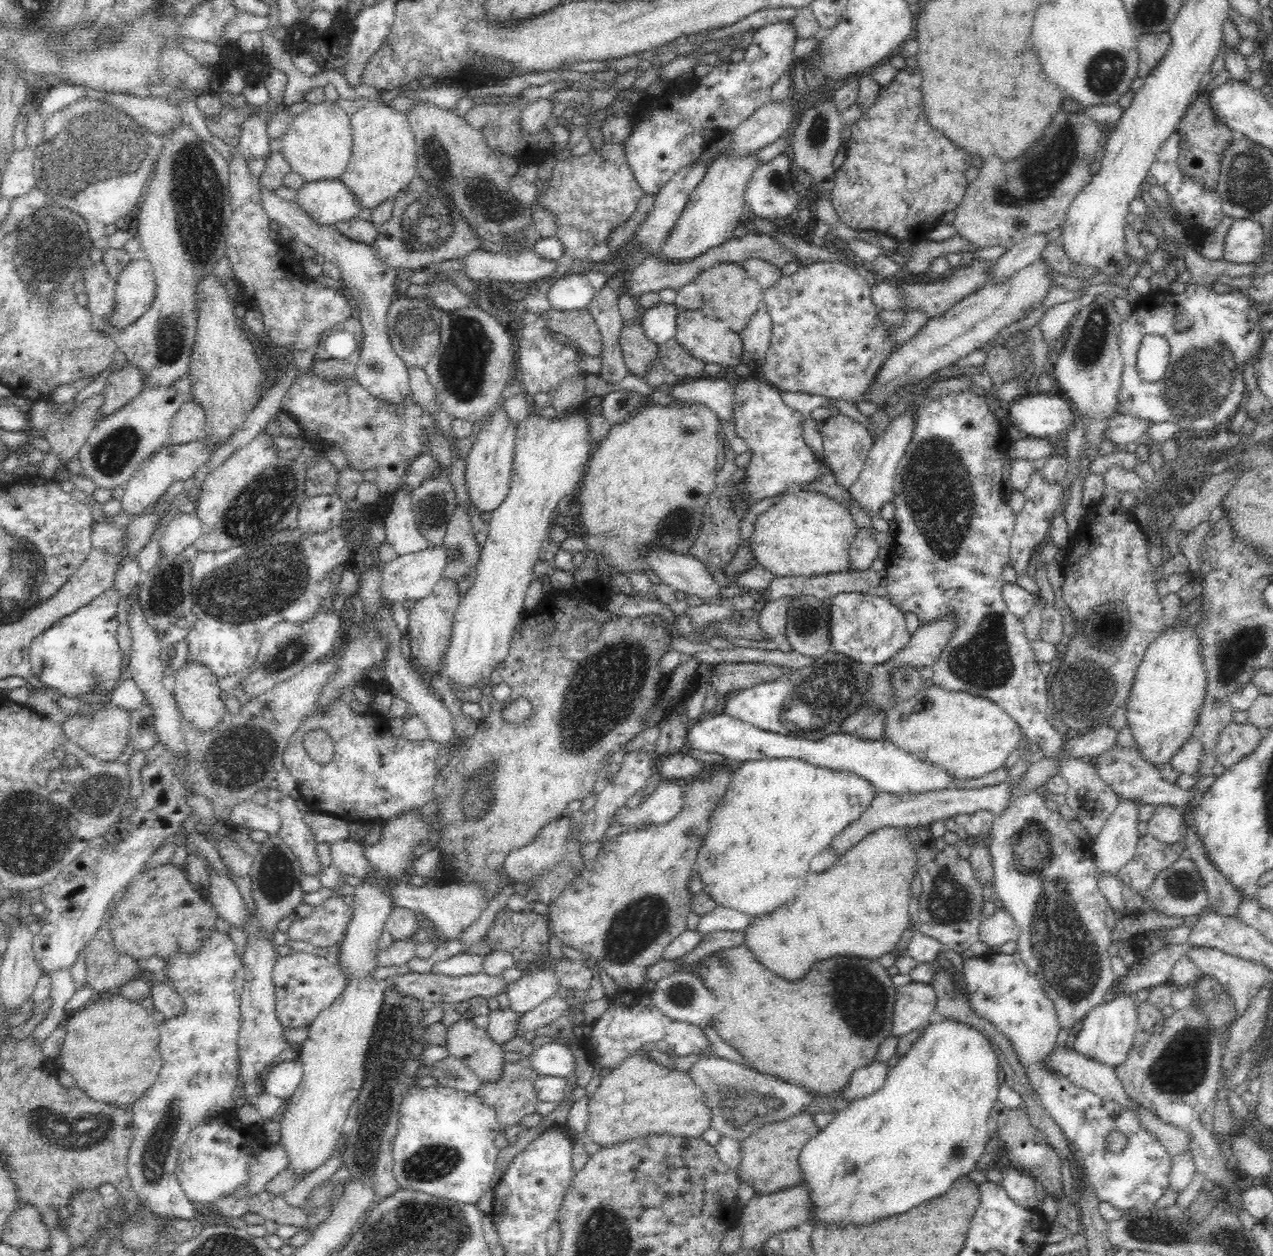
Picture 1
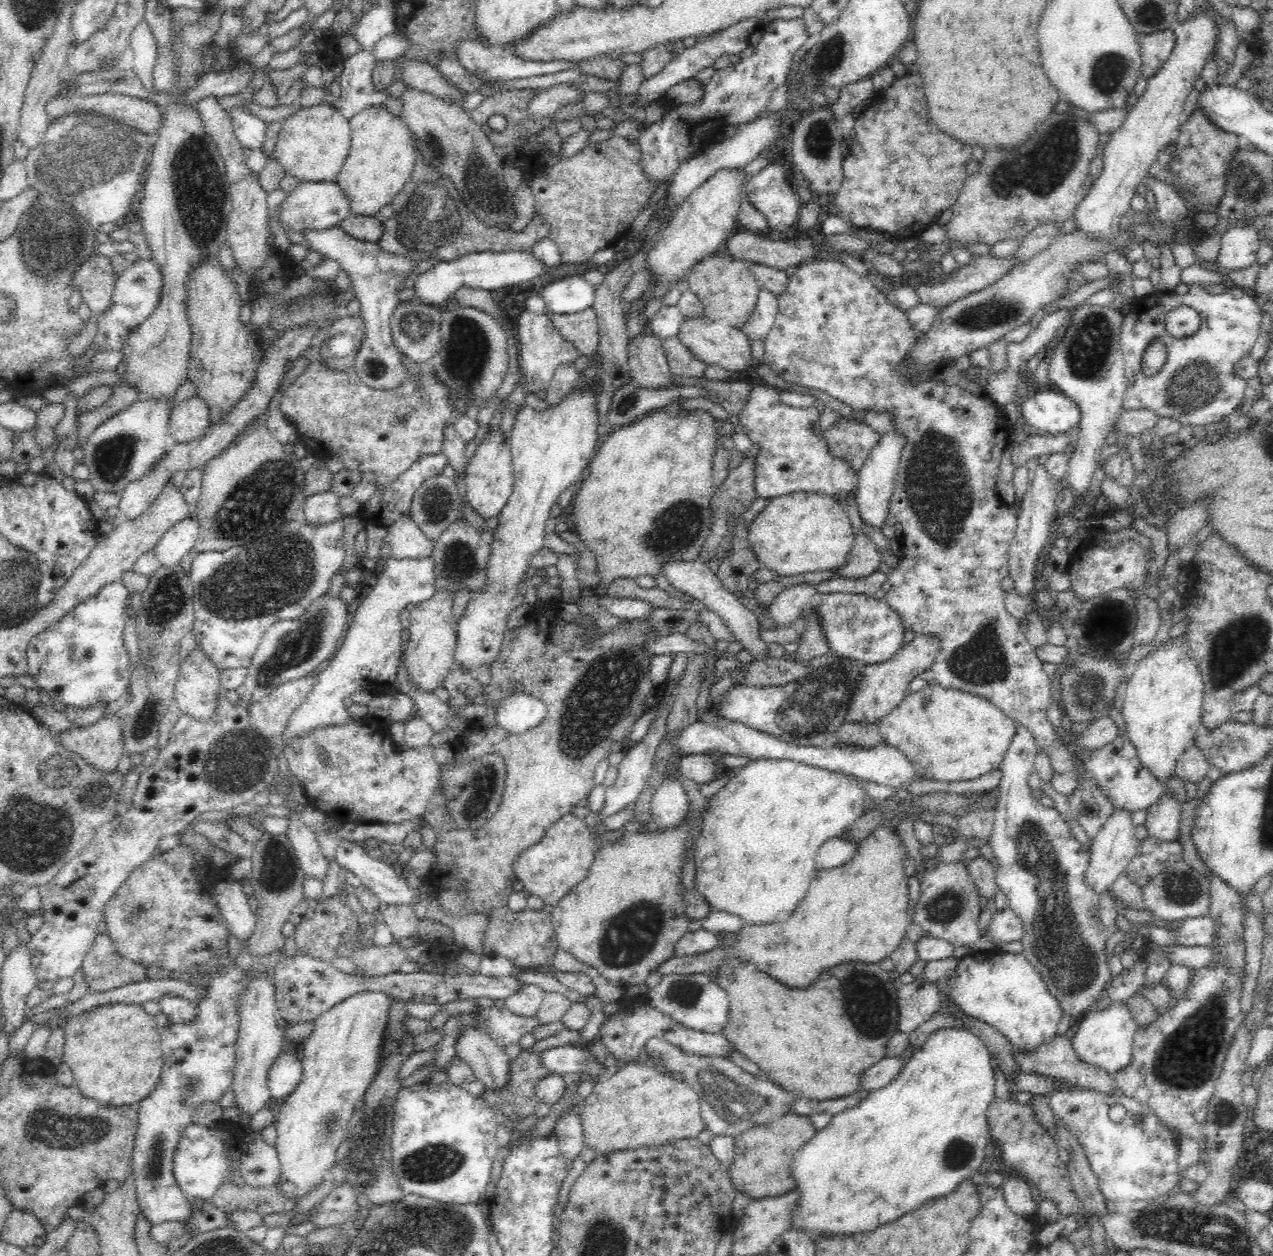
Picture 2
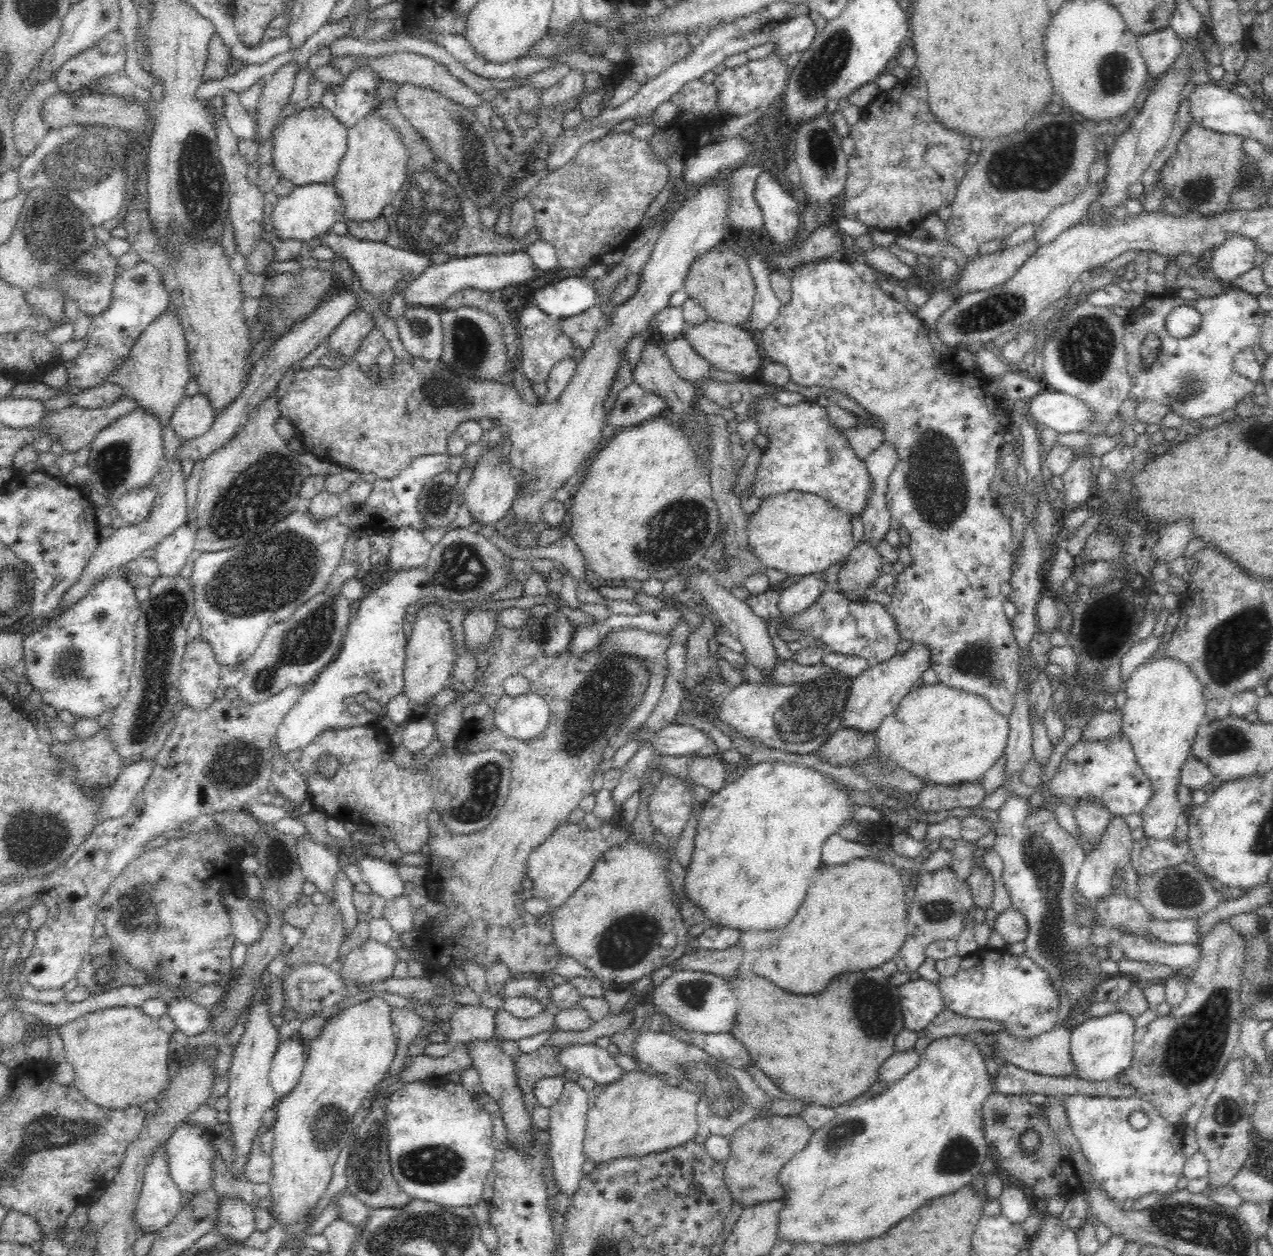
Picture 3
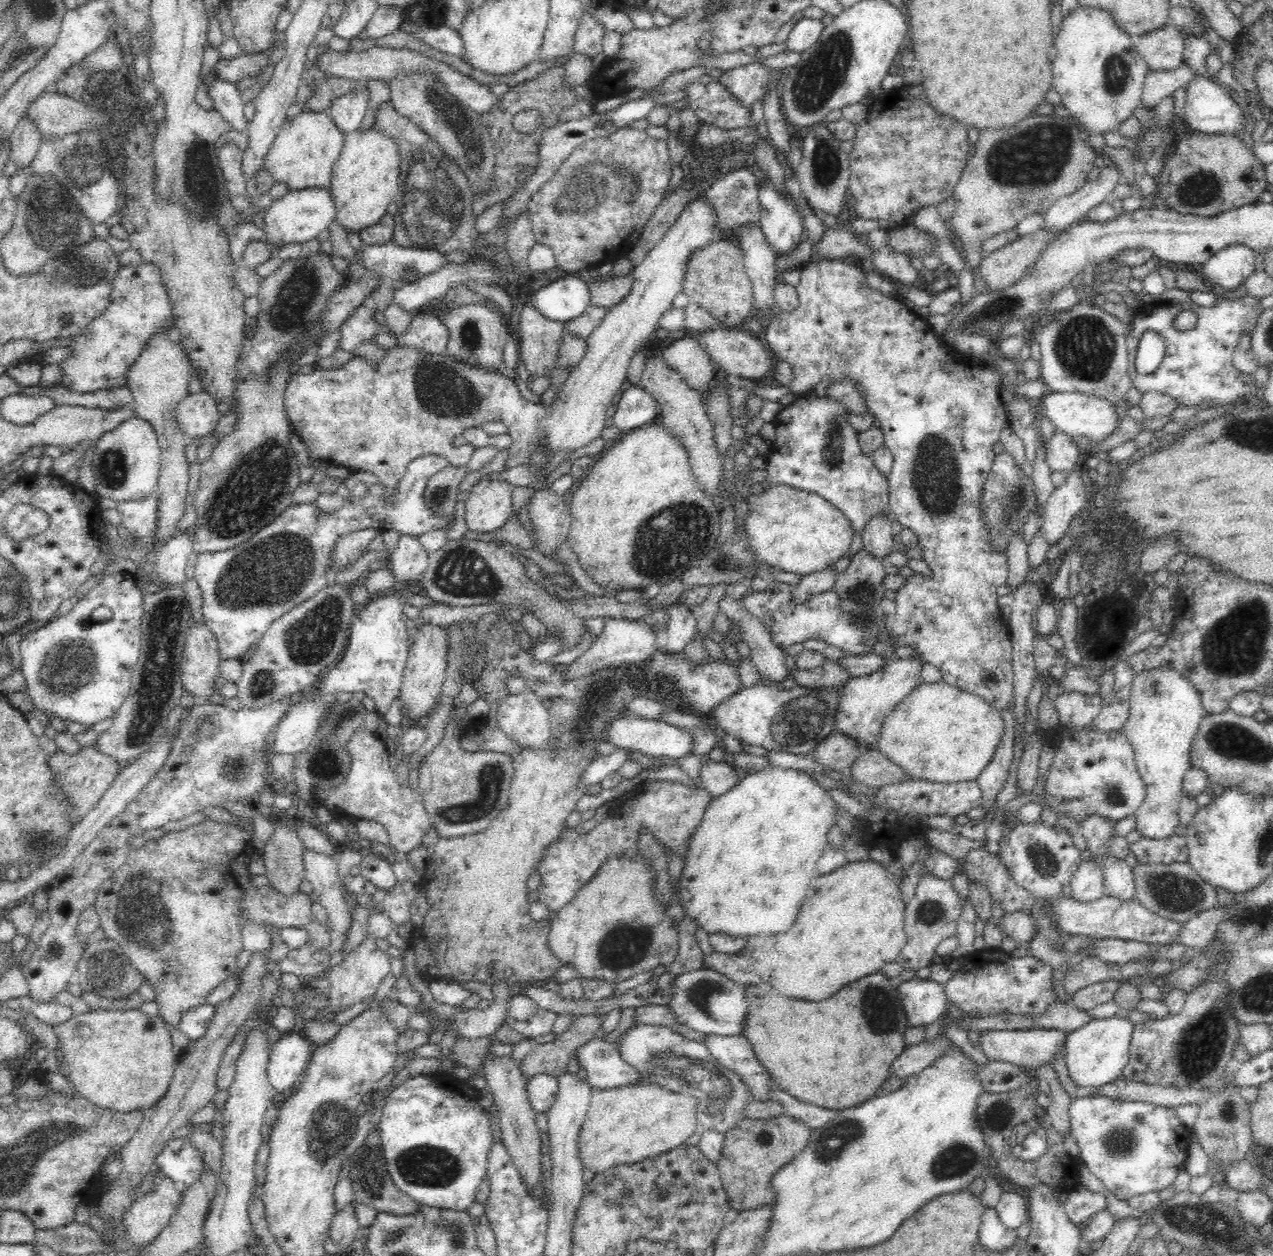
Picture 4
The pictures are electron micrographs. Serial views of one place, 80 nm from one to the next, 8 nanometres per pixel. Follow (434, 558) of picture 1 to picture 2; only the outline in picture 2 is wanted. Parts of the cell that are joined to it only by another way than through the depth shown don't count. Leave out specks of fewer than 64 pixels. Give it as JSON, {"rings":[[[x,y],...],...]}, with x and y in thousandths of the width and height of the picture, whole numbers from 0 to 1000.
{"rings":[[[305,443],[299,448],[297,463],[286,478],[284,478],[280,490],[272,500],[266,517],[251,534],[244,552],[228,571],[222,584],[225,593],[228,592],[228,588],[239,586],[247,580],[273,575],[276,568],[270,562],[269,557],[281,548],[290,549],[294,553],[313,552],[311,532],[314,522],[317,522],[314,518],[316,498],[313,489],[320,481],[330,481],[341,473],[342,471],[341,448],[339,443],[330,444],[319,443],[316,446]]]}

